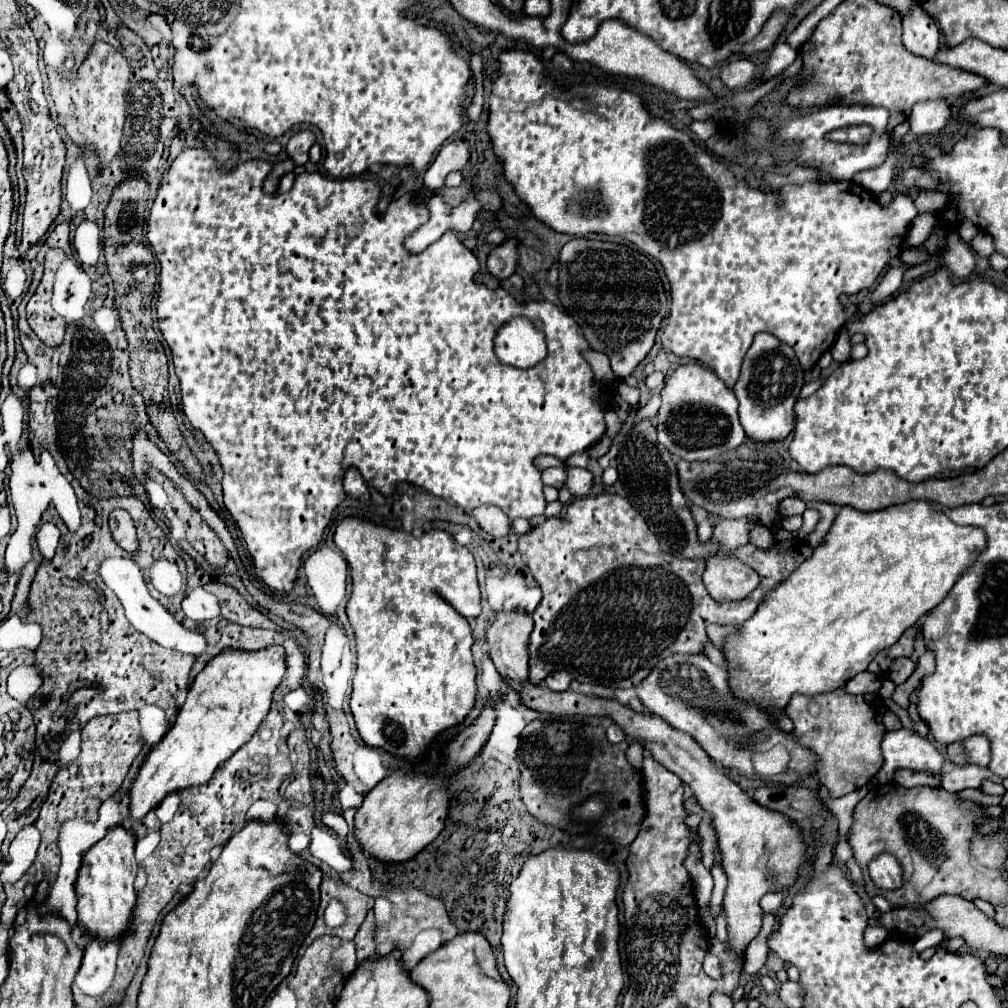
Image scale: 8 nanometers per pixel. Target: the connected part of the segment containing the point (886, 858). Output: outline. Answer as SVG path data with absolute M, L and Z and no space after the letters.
M880 854L870 862L870 878L874 880L876 886L894 890L902 886L902 868L894 856Z

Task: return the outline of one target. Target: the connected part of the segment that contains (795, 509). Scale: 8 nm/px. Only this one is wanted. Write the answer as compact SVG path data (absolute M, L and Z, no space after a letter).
M788 496L782 504L780 504L780 514L782 516L792 516L792 514L802 514L806 510L804 500L796 498L796 496Z

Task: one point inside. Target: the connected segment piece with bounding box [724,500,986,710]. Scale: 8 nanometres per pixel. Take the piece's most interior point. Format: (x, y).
(875, 574)

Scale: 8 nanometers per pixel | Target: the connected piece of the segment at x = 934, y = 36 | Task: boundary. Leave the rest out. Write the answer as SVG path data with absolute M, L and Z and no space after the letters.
M914 2L914 6L908 10L902 22L904 22L902 34L904 46L916 56L934 60L936 52L940 50L940 32L936 22L918 6L918 2Z

